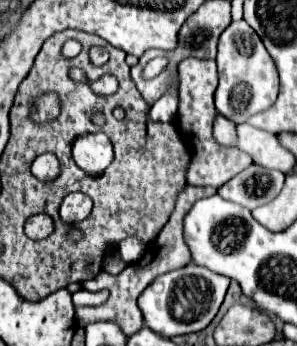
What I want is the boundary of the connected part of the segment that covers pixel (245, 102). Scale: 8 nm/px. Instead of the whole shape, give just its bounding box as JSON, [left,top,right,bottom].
[214,21,278,123]

